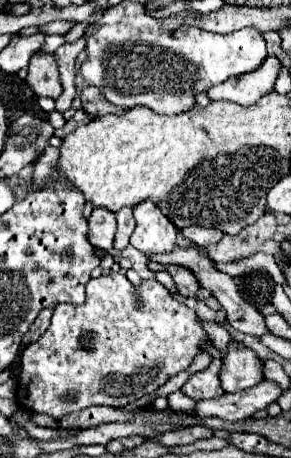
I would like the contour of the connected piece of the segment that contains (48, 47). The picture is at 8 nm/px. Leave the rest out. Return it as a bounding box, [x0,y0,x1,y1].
[40,35,65,53]

